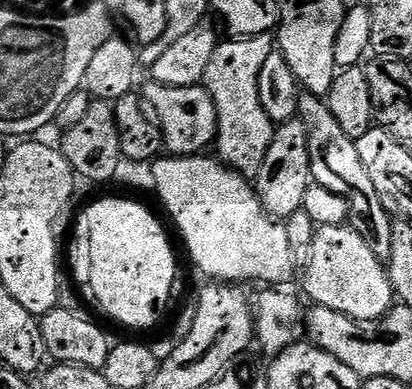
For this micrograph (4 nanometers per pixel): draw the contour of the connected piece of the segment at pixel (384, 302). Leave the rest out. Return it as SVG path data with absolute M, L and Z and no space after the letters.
M351 225L317 226L314 245L303 271L304 291L315 306L334 309L338 313L346 313L346 317L362 321L381 319L394 306L394 292L388 279L387 266Z

